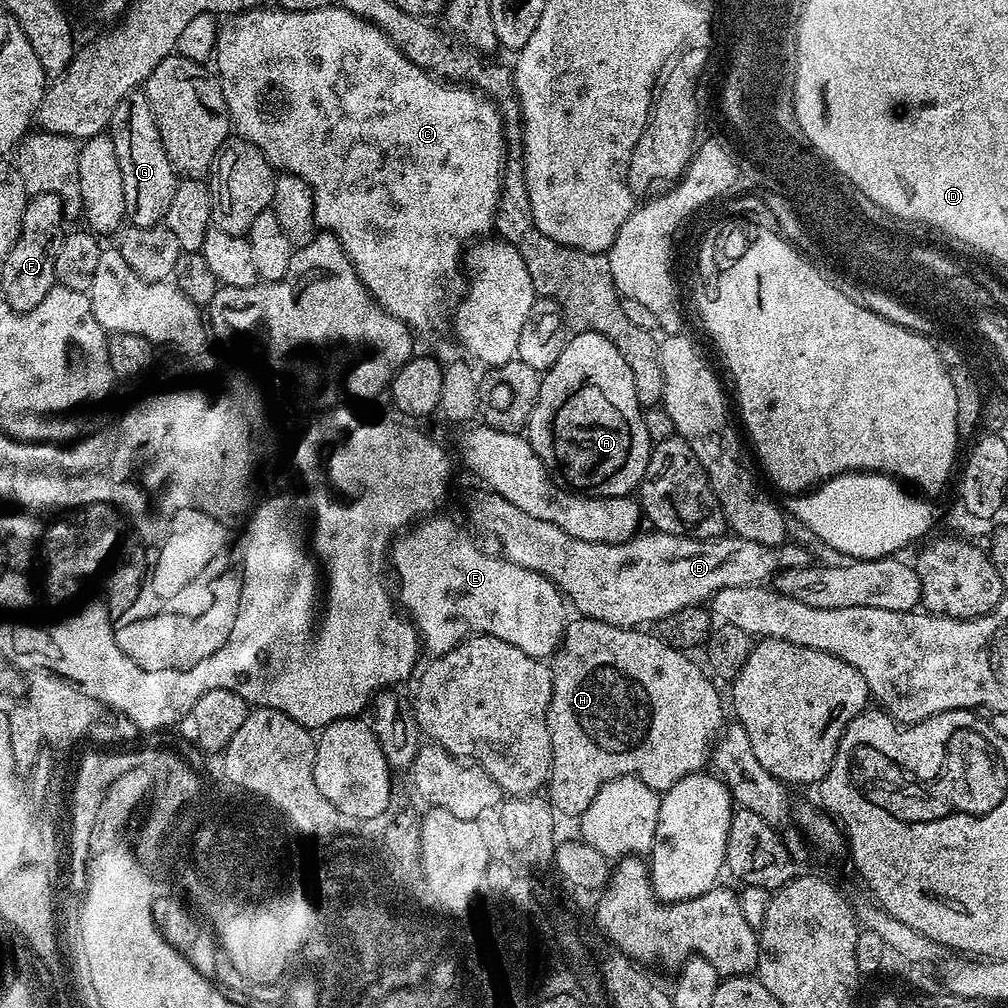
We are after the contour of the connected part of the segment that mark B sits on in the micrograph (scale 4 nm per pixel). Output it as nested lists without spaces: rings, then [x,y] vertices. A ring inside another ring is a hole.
[[[483,486],[477,487],[477,492],[472,492],[468,496],[468,516],[472,519],[472,524],[476,528],[481,528],[484,532],[489,532],[494,539],[500,540],[503,555],[507,559],[514,561],[518,566],[522,566],[526,570],[534,570],[538,574],[542,574],[549,580],[550,583],[555,584],[560,589],[561,593],[577,608],[581,617],[589,620],[601,620],[607,624],[613,624],[619,628],[634,628],[637,626],[652,626],[657,622],[663,622],[668,617],[673,616],[676,612],[681,612],[687,608],[694,608],[697,606],[704,606],[711,601],[712,597],[718,594],[718,590],[726,590],[727,588],[734,588],[736,586],[750,586],[751,584],[760,586],[765,582],[771,581],[777,575],[778,570],[786,568],[807,568],[813,563],[812,556],[800,544],[791,544],[785,542],[775,548],[766,546],[762,542],[754,542],[747,540],[735,534],[725,534],[722,536],[715,536],[714,538],[706,538],[699,540],[693,536],[675,536],[669,532],[661,532],[659,530],[653,531],[653,536],[643,536],[638,534],[631,540],[627,540],[622,544],[599,544],[598,542],[582,542],[578,538],[574,538],[570,534],[566,534],[566,530],[562,530],[558,526],[554,526],[554,522],[542,522],[542,518],[530,518],[530,514],[526,514],[526,510],[518,510],[518,506],[514,506],[514,502],[506,502],[506,498],[502,498],[502,494],[493,492]]]

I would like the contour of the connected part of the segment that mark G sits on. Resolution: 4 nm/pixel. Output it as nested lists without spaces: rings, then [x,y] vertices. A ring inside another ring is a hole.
[[[137,90],[126,94],[112,115],[110,135],[114,142],[114,150],[118,150],[118,166],[122,166],[122,190],[126,194],[125,217],[135,226],[150,226],[161,223],[174,198],[174,190],[178,183],[178,173],[173,168],[170,158],[166,158],[166,150],[162,146],[162,138],[158,134],[158,122],[154,122],[154,110],[150,110],[150,102],[143,91]]]

